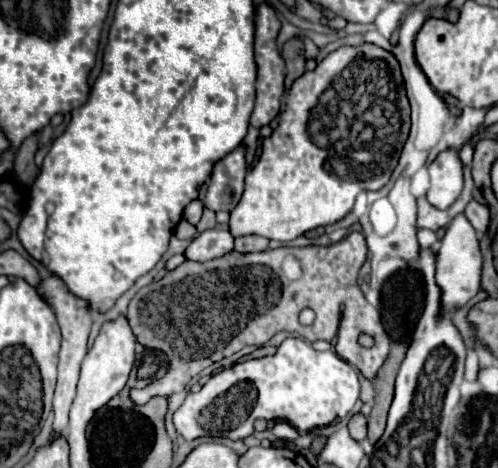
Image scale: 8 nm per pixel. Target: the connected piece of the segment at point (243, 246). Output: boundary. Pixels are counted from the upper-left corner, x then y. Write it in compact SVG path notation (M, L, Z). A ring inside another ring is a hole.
M241 236L235 238L237 252L263 252L269 248L269 240L263 236Z

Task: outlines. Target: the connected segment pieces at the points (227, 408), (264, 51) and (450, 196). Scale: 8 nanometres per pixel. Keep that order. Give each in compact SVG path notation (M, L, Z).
M287 338L273 356L263 356L257 360L237 362L235 366L215 374L199 392L189 392L183 404L173 414L175 430L185 440L195 440L201 436L245 440L253 432L253 422L257 418L283 420L289 422L299 432L311 432L315 428L329 426L337 418L345 418L359 398L359 376L351 364L341 360L331 348L327 352L313 350L301 338Z
M257 4L255 16L255 62L257 62L257 102L251 114L251 126L261 128L269 124L281 112L281 98L285 96L285 64L277 48L277 36L281 30L281 20L277 12L267 4Z
M457 150L441 152L435 162L429 164L431 186L427 190L427 200L439 210L449 208L463 190L463 168Z

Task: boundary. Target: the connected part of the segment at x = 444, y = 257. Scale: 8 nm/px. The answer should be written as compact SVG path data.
M457 214L453 218L453 222L449 224L447 232L445 232L445 238L441 242L441 248L437 252L437 284L441 286L443 290L443 312L449 314L453 312L455 308L463 306L465 302L469 302L477 290L481 288L479 286L479 280L481 280L481 250L479 250L479 240L477 240L477 234L475 234L475 228L469 224L469 220L465 218L465 214Z

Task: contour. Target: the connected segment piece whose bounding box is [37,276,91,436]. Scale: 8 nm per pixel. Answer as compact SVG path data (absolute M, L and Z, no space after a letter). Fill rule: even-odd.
M57 276L43 280L37 286L39 296L53 308L59 330L61 330L61 352L59 352L59 378L57 378L57 388L55 388L55 398L53 398L53 410L55 410L55 420L53 420L53 436L55 434L65 434L67 432L67 416L75 398L75 386L79 380L79 370L81 370L81 362L87 354L87 338L89 338L89 330L91 330L91 312L89 312L89 322L87 322L87 314L79 308L79 306L87 306L83 300L75 298L63 284L63 280L59 280Z

